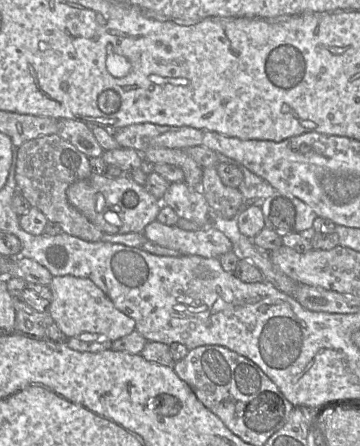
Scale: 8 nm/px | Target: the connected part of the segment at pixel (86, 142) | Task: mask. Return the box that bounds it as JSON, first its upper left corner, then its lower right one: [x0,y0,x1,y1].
[57,118,104,158]

